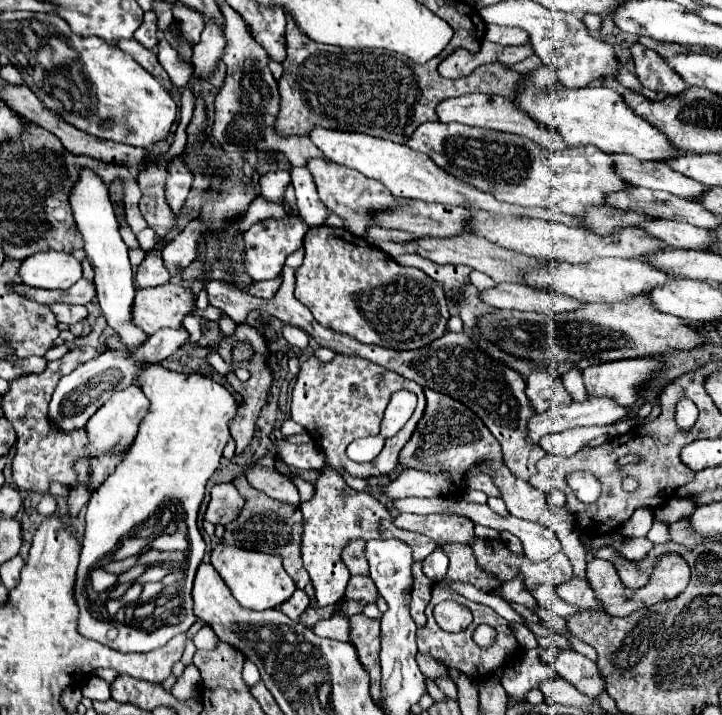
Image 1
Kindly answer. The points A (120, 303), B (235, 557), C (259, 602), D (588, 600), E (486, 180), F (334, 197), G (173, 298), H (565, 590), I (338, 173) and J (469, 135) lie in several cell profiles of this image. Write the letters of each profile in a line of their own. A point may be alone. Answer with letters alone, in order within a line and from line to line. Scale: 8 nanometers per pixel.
A
B C
D H
E J
F I
G

